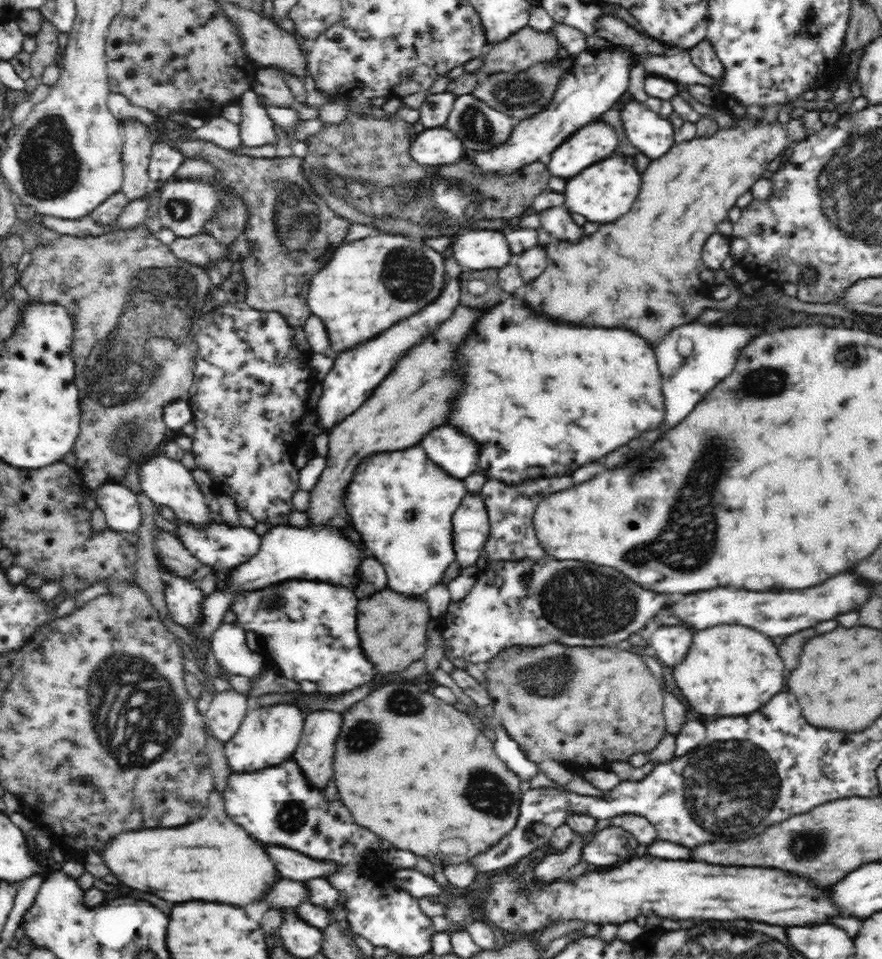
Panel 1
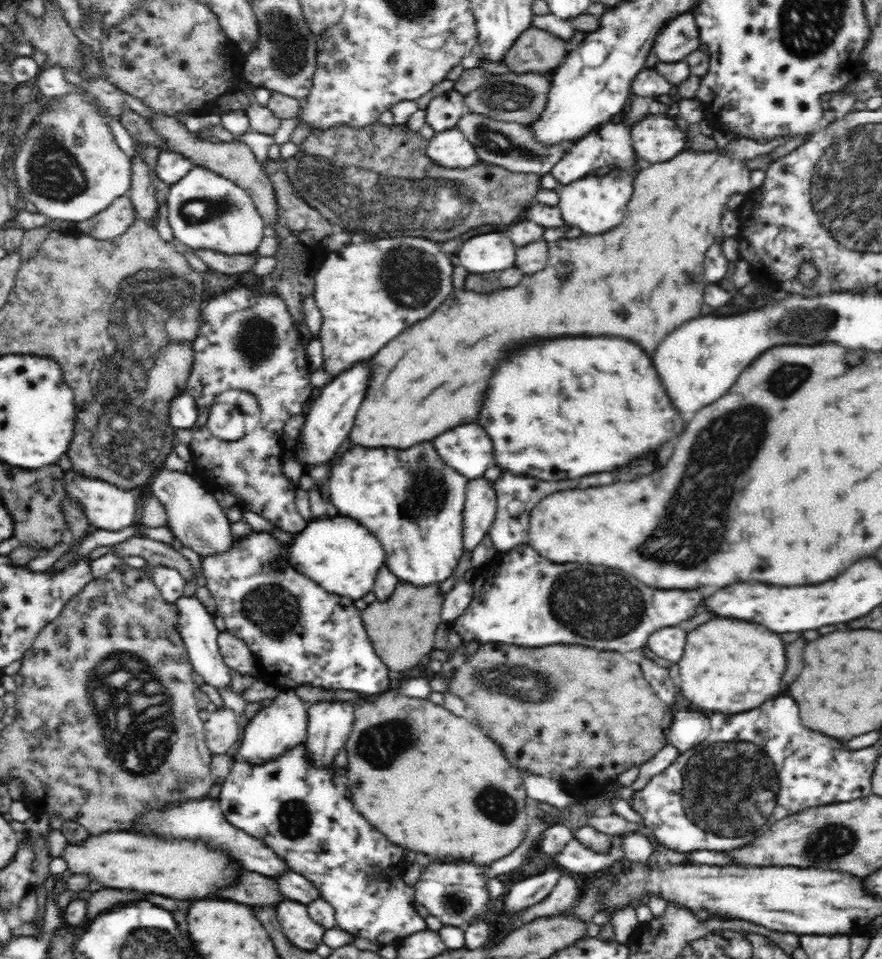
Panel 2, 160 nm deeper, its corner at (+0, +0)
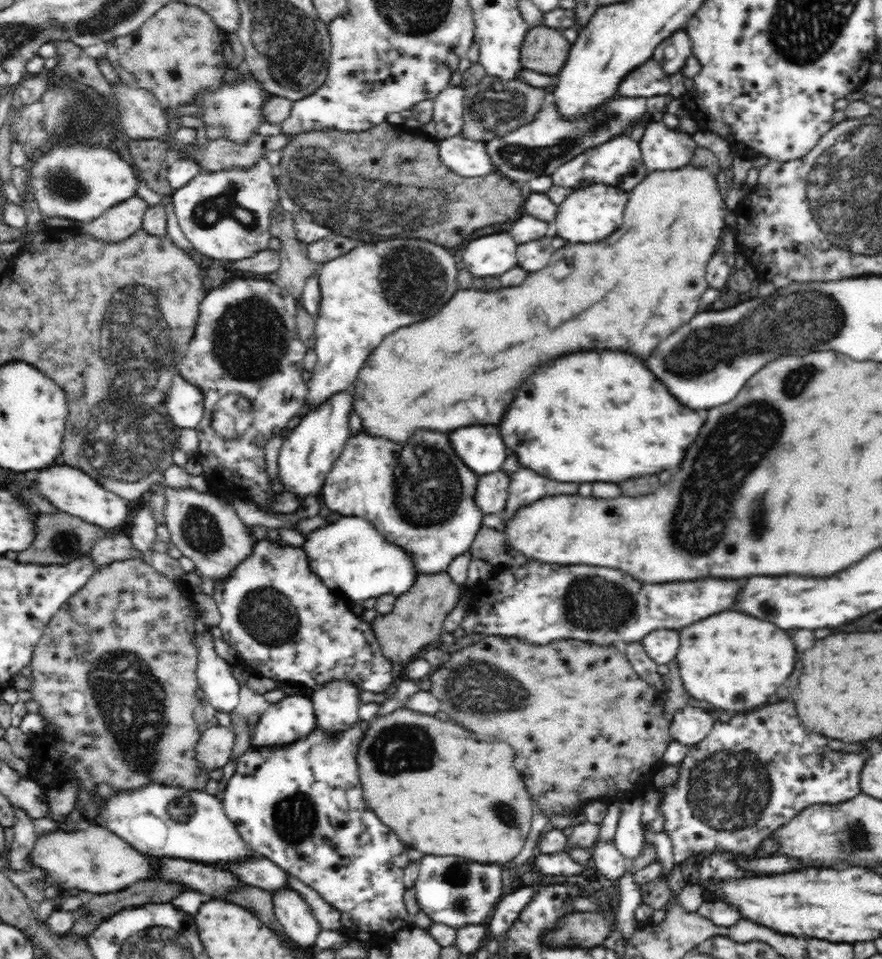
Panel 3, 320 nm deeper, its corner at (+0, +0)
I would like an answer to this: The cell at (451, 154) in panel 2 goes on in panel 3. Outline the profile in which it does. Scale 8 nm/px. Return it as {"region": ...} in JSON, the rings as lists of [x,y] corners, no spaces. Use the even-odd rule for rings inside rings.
{"region":[[[462,135],[440,139],[437,142],[440,161],[457,175],[470,178],[496,171],[483,142],[463,138]]]}

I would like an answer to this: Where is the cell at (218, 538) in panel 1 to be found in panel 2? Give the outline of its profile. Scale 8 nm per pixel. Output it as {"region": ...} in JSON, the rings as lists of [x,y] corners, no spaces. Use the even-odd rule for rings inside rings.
{"region":[[[253,532],[248,536],[234,539],[233,546],[228,551],[218,552],[216,555],[206,555],[202,558],[204,576],[207,578],[207,587],[214,597],[219,616],[224,619],[226,632],[242,640],[248,646],[248,649],[252,651],[261,671],[258,674],[258,678],[278,688],[296,688],[296,686],[310,684],[310,686],[319,686],[324,688],[324,690],[354,690],[354,692],[361,693],[363,697],[374,696],[375,694],[393,689],[395,684],[390,680],[390,670],[381,662],[381,658],[376,654],[372,642],[369,641],[368,632],[365,630],[364,622],[362,621],[362,614],[360,610],[356,610],[355,602],[352,602],[350,598],[330,594],[317,582],[314,582],[311,578],[306,577],[305,574],[298,572],[294,568],[287,567],[287,565],[280,567],[280,561],[276,559],[284,550],[284,543],[270,533]]]}

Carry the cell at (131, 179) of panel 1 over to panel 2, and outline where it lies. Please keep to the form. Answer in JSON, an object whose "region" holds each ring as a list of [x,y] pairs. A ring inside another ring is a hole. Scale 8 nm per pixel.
{"region":[[[141,156],[132,160],[132,186],[128,192],[130,201],[137,212],[137,218],[156,224],[156,216],[160,204],[156,198],[156,188],[150,179],[150,170]]]}

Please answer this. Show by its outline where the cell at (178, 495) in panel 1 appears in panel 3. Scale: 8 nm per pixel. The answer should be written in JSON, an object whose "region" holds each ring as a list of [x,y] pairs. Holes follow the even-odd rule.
{"region":[[[165,485],[165,524],[170,531],[173,546],[190,558],[197,574],[214,582],[227,579],[232,571],[253,553],[256,539],[250,527],[236,515],[230,501],[211,492],[201,493],[191,488],[173,488]]]}

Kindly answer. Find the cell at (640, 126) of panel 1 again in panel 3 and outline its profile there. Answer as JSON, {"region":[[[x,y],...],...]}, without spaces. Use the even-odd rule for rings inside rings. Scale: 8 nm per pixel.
{"region":[[[658,117],[648,119],[639,146],[648,173],[688,166],[698,148],[690,135],[666,128]]]}

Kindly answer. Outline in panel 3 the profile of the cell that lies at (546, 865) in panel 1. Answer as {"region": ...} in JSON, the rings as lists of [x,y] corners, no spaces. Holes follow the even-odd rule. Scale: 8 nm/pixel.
{"region":[[[521,888],[506,892],[495,906],[494,914],[488,924],[488,932],[492,938],[506,934],[507,930],[517,920],[521,910],[532,900],[535,888]]]}

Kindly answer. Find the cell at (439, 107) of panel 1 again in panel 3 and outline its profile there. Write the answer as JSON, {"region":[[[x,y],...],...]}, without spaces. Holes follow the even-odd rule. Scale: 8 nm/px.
{"region":[[[448,85],[433,101],[433,123],[436,124],[436,131],[438,133],[437,140],[453,138],[461,135],[463,130],[463,104],[465,88],[462,86]]]}

